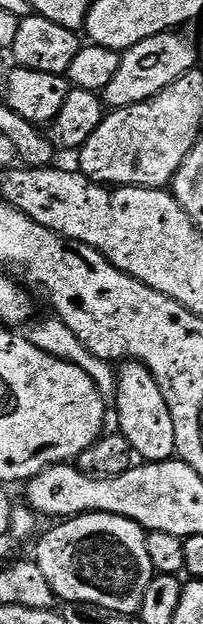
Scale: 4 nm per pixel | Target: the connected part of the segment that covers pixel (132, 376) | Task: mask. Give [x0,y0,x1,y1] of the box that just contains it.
[113,360,176,463]

